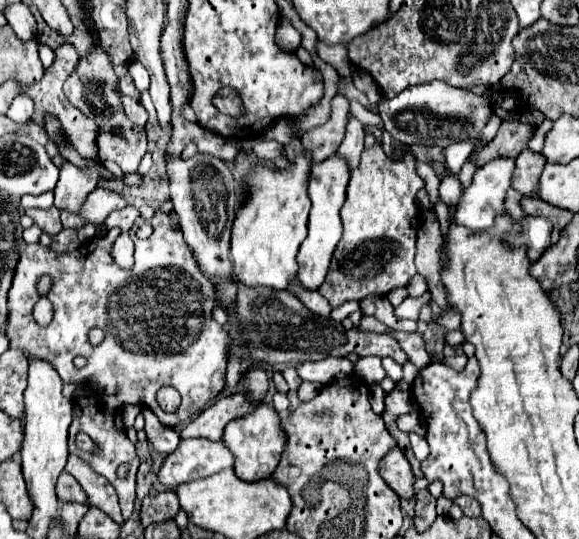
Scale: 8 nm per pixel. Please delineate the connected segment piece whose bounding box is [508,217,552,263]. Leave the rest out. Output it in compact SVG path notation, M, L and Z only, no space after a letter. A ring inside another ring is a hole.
M526 217L524 221L520 221L522 225L522 235L520 237L508 237L510 245L526 245L528 247L528 257L534 263L544 249L548 249L550 245L550 221L544 219L530 219Z

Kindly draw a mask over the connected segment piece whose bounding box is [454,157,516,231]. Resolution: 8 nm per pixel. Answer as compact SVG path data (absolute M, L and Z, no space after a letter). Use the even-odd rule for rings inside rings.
M498 157L498 159L492 159L486 165L482 165L474 175L472 185L468 189L464 189L464 193L458 201L454 219L458 219L460 225L470 227L472 231L488 229L494 223L494 217L504 211L504 197L506 197L506 191L510 189L510 179L512 179L514 169L516 169L516 161L510 157Z

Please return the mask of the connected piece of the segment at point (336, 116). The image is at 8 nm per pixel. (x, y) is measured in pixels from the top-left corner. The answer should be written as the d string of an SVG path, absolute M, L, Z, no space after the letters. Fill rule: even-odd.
M336 95L332 99L330 119L320 127L310 129L302 137L302 147L312 155L314 163L322 163L324 159L328 159L336 153L338 145L342 143L342 139L346 135L348 119L350 119L350 103L346 97Z

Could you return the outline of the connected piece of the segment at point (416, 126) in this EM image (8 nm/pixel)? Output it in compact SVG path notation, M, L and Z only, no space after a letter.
M430 81L424 85L408 87L394 99L380 101L376 109L384 121L384 129L392 135L394 143L426 147L448 147L458 141L476 139L494 113L490 99L484 95L452 87L444 81Z

